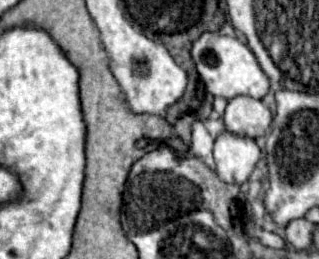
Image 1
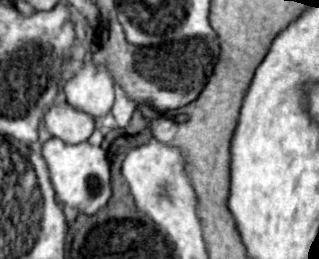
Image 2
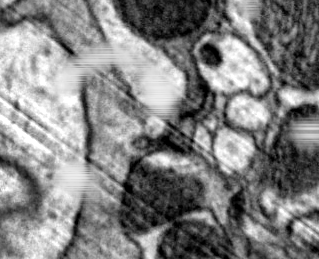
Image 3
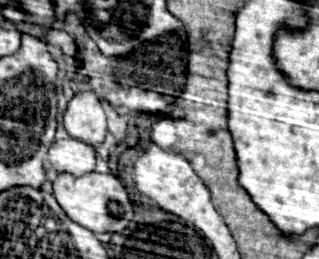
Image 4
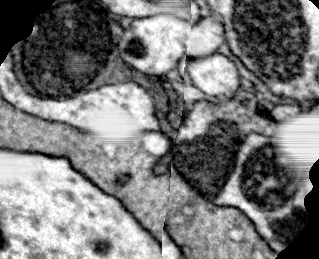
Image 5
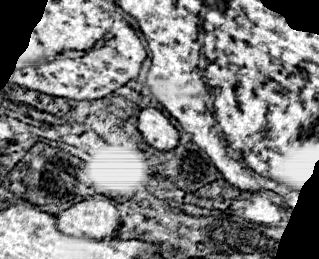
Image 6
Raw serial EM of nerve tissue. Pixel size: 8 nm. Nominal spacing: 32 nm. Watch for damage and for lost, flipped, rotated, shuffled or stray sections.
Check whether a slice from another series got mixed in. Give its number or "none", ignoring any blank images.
6

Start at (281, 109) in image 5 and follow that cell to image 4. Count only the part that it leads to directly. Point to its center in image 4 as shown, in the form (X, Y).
(63, 41)

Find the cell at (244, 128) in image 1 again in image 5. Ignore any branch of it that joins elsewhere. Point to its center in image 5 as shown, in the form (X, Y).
(205, 38)

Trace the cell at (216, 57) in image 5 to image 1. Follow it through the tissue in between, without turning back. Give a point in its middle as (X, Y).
(235, 159)

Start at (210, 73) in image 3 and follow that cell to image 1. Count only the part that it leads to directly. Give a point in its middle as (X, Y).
(230, 69)

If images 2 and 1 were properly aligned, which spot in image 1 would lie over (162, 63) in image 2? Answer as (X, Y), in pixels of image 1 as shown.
(173, 197)

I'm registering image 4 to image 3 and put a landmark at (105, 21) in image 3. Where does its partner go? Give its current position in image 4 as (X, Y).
(222, 233)

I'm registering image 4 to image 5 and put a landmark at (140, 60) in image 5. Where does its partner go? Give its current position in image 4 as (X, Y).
(119, 200)

